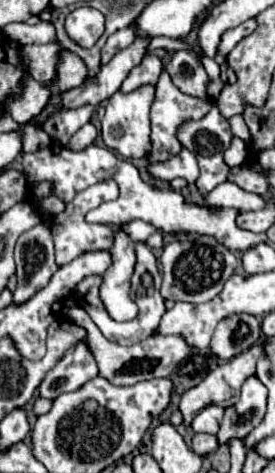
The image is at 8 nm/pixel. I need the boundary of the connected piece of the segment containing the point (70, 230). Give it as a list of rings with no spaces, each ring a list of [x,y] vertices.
[[[105,180],[99,182],[83,192],[79,192],[75,196],[73,202],[67,204],[65,214],[59,214],[53,218],[51,230],[53,230],[53,240],[55,240],[55,256],[57,256],[57,266],[65,266],[71,260],[75,260],[77,256],[91,252],[91,250],[109,250],[109,246],[113,244],[113,228],[105,226],[105,224],[87,224],[85,222],[85,214],[89,210],[97,208],[101,202],[115,200],[119,196],[119,186],[115,180]]]

